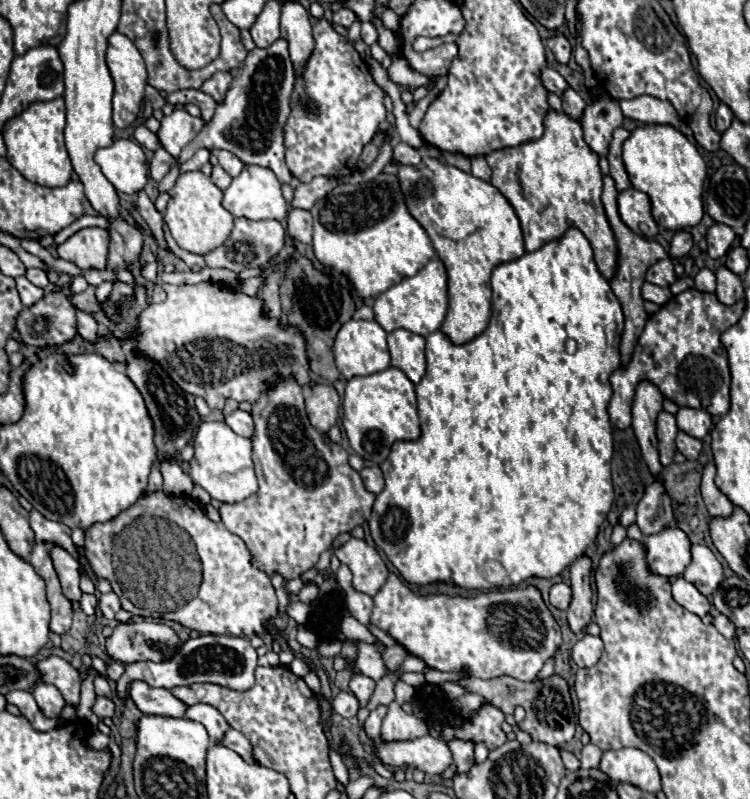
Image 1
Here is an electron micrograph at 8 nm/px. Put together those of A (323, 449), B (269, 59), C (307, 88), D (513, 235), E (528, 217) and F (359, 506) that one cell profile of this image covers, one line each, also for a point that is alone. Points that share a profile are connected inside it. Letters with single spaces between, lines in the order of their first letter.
A F
B
C
D
E

